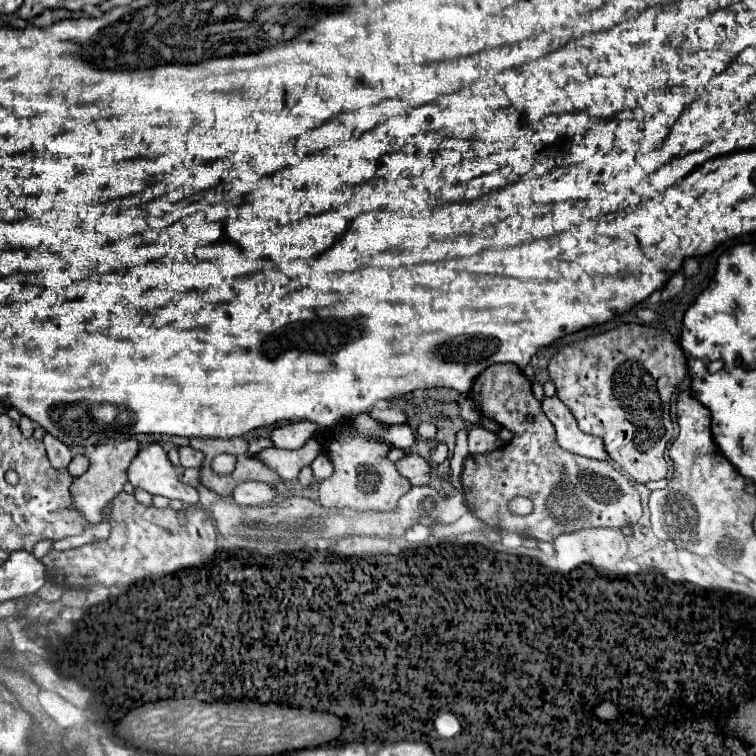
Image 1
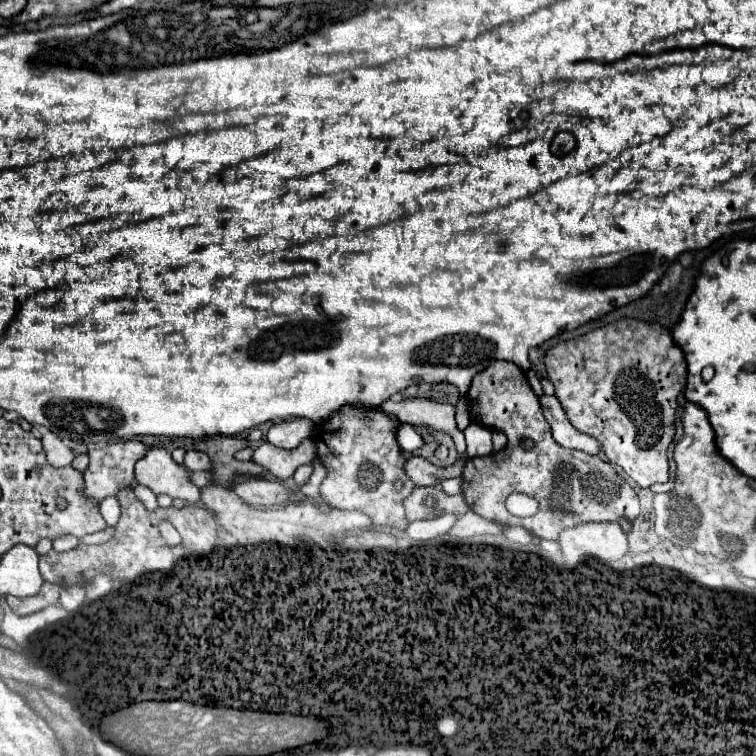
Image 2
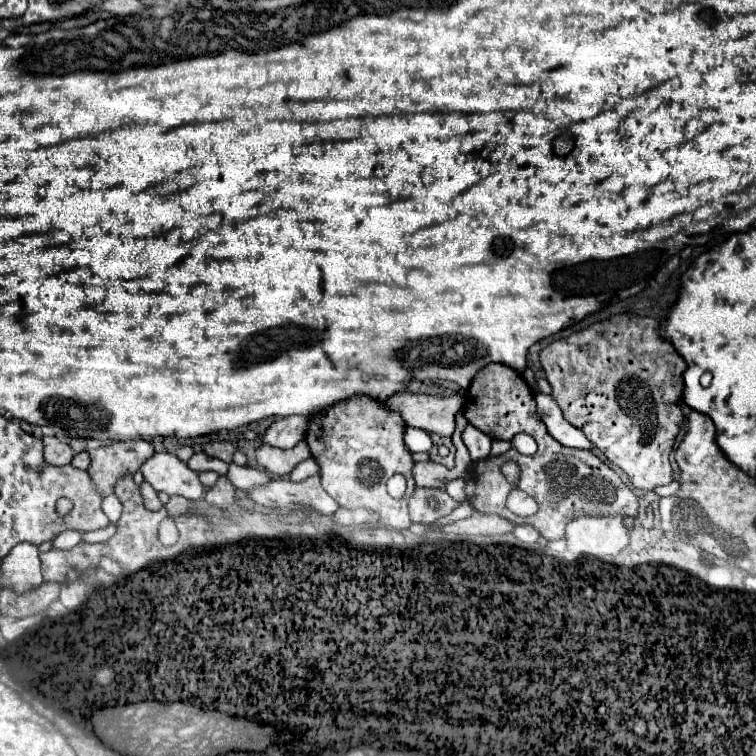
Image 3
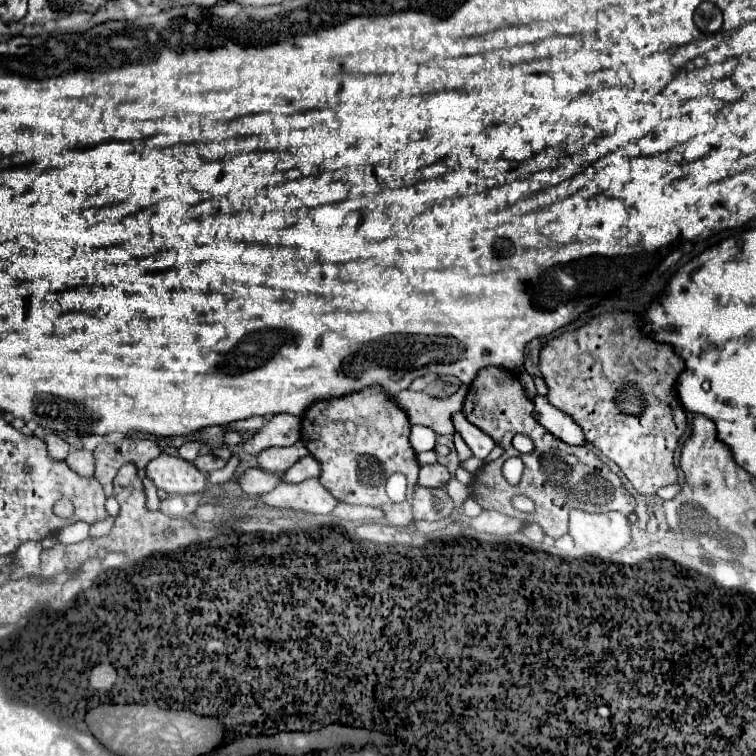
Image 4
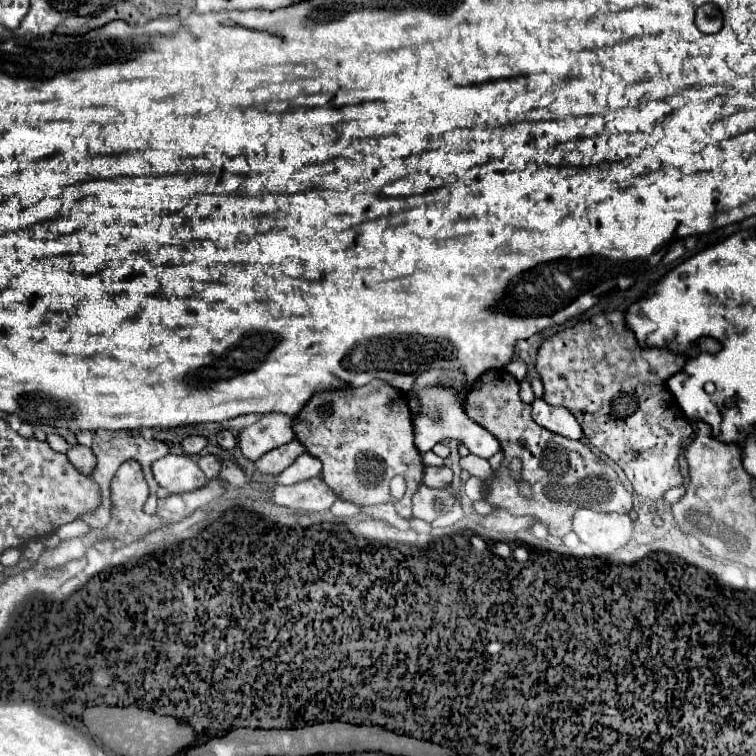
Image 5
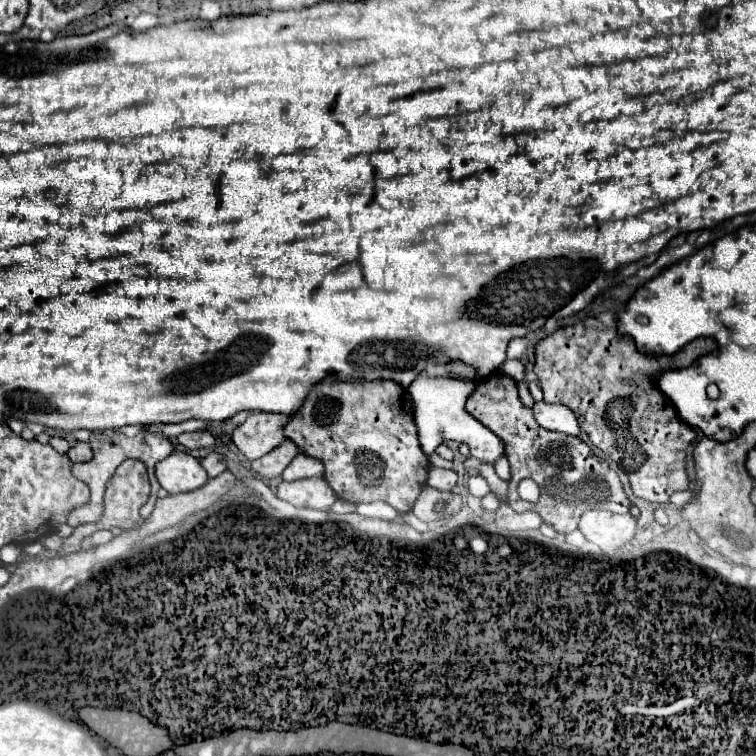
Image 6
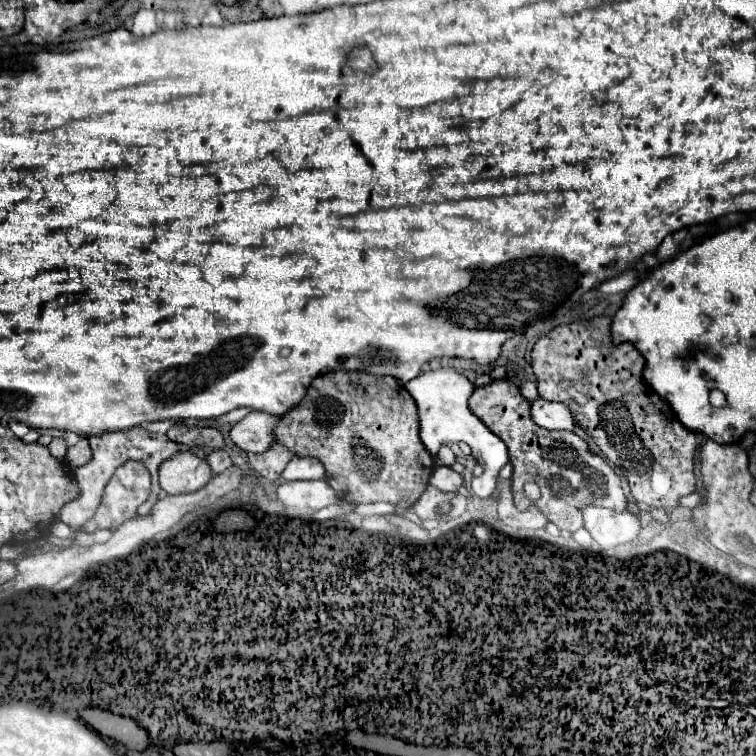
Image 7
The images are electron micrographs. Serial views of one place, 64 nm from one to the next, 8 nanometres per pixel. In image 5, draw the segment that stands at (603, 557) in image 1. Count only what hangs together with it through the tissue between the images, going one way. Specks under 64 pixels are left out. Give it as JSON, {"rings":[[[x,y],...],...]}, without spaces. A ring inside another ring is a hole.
{"rings":[[[578,510],[574,516],[574,532],[582,542],[594,548],[596,556],[612,554],[632,538],[634,522],[628,514]]]}

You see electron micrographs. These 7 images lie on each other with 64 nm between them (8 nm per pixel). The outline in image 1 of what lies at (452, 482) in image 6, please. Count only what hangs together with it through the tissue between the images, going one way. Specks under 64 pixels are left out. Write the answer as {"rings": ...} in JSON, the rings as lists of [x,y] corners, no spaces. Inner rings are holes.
{"rings":[[[406,454],[402,460],[396,462],[398,472],[408,478],[414,486],[424,486],[430,484],[432,478],[432,466],[418,454]]]}

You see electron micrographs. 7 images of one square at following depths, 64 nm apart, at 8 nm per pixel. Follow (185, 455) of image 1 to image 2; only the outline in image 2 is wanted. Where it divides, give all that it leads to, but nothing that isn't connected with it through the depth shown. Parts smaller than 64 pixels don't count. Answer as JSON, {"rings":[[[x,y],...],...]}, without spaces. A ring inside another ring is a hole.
{"rings":[[[188,450],[188,452],[186,452],[186,458],[184,458],[184,466],[186,466],[190,472],[196,472],[196,470],[212,470],[212,460],[210,460],[208,454],[204,454],[204,452]]]}

